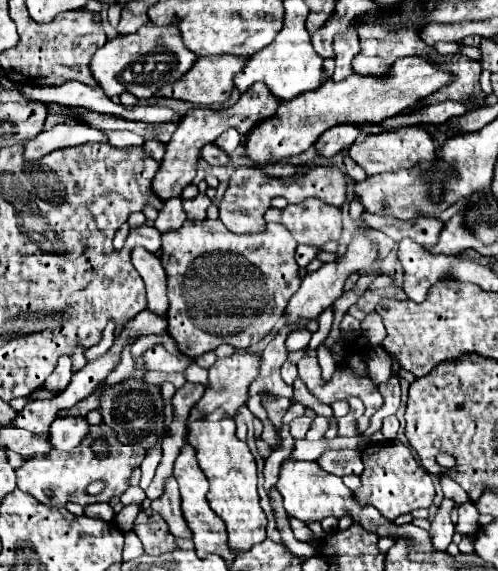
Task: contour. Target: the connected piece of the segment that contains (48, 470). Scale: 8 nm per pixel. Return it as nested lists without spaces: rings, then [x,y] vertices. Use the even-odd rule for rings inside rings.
[[[101,422],[99,426],[91,426],[85,440],[71,452],[47,452],[47,454],[35,454],[33,458],[25,460],[25,464],[21,468],[17,468],[17,488],[35,496],[39,502],[51,502],[51,506],[63,506],[65,502],[77,502],[81,506],[85,504],[93,504],[93,502],[109,502],[113,496],[121,496],[127,486],[129,486],[129,476],[133,472],[133,468],[139,468],[143,458],[147,456],[147,450],[141,446],[133,446],[133,444],[121,444],[117,440],[117,434],[113,428],[109,428],[105,422]],[[103,436],[111,450],[109,450],[109,458],[107,460],[97,460],[95,454],[91,452],[91,442],[95,438]],[[95,480],[105,480],[105,490],[97,496],[87,494],[87,486]],[[45,490],[51,490],[51,496],[45,494]]]

